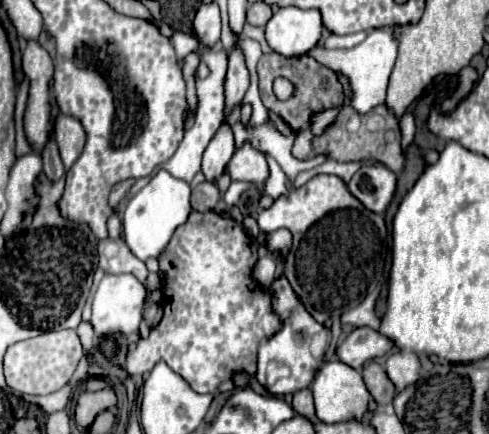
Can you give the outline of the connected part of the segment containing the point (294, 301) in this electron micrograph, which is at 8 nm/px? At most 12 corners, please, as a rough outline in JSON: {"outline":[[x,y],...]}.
{"outline":[[286,276],[270,286],[282,328],[264,338],[256,380],[266,364],[292,368],[274,396],[310,388],[332,332],[316,322]]}

